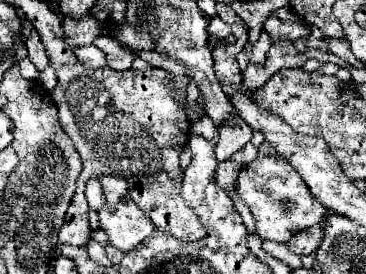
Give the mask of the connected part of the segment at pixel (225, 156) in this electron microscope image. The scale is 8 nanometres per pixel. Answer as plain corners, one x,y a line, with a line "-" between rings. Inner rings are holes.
235,116
235,124
220,124
217,126
217,130
219,138
215,154
219,162
229,160
231,154
235,154
237,150
241,150
251,140
251,128
241,118
237,118
237,116

